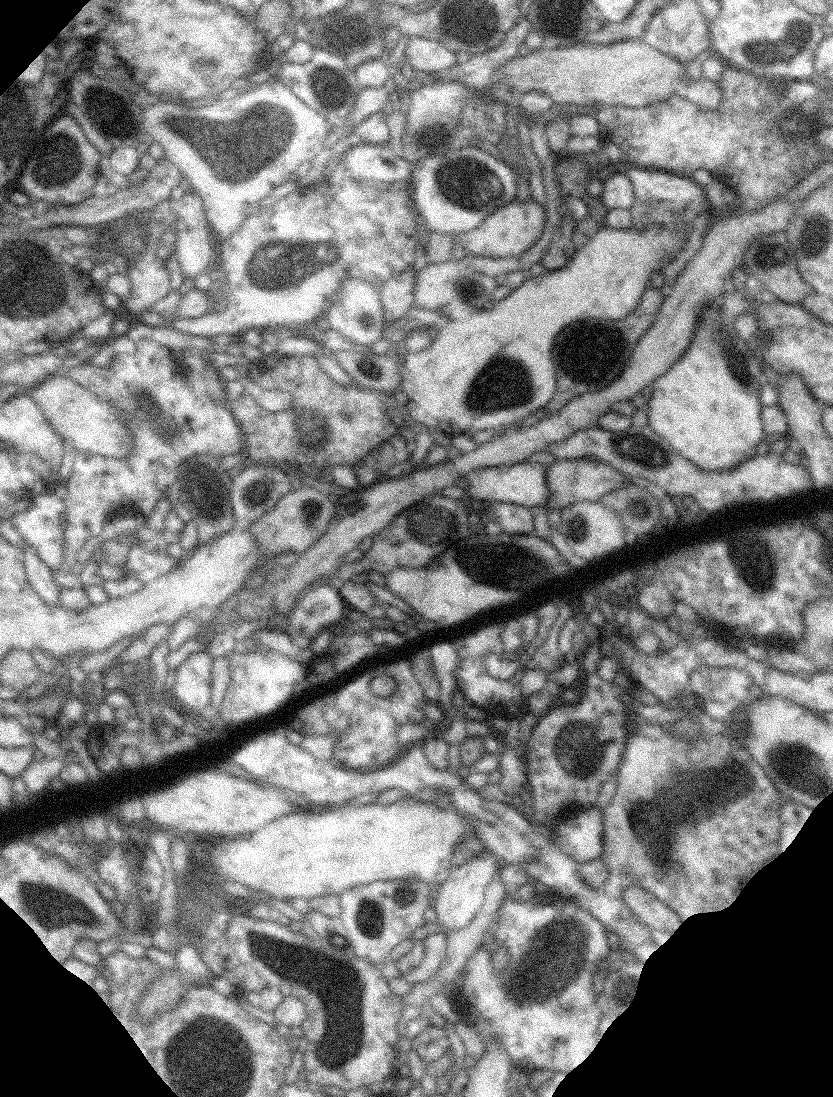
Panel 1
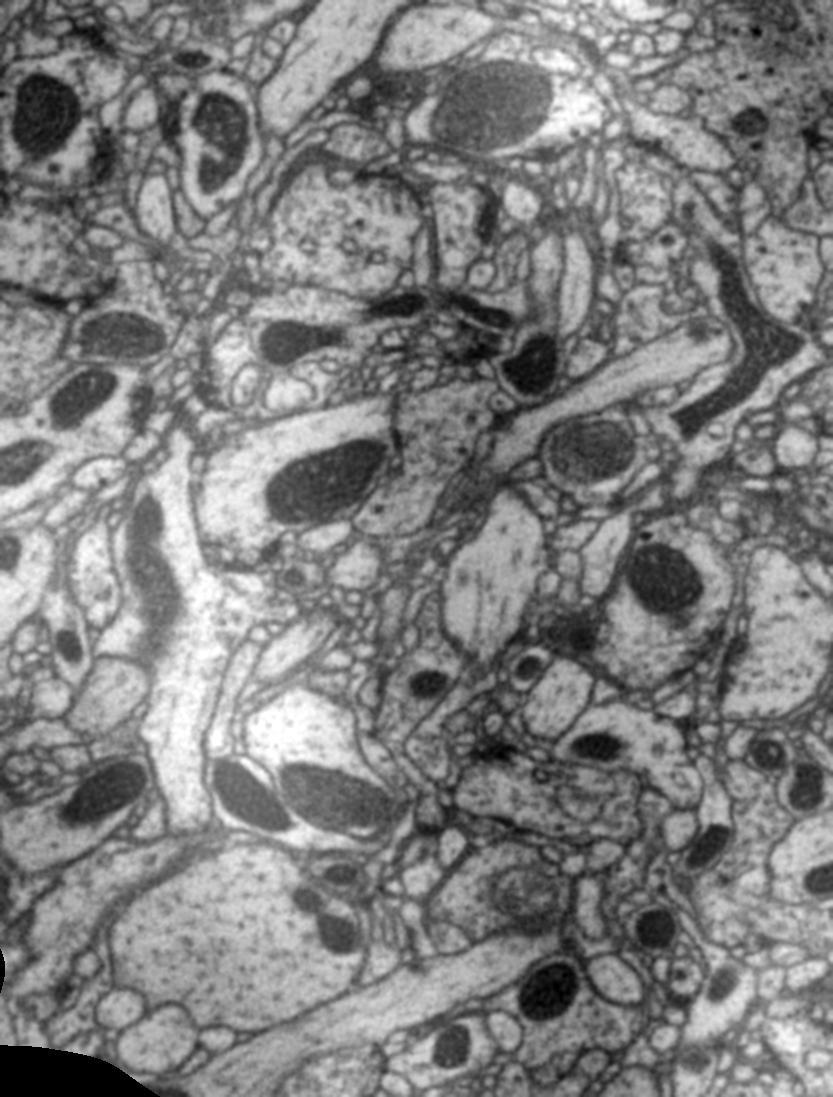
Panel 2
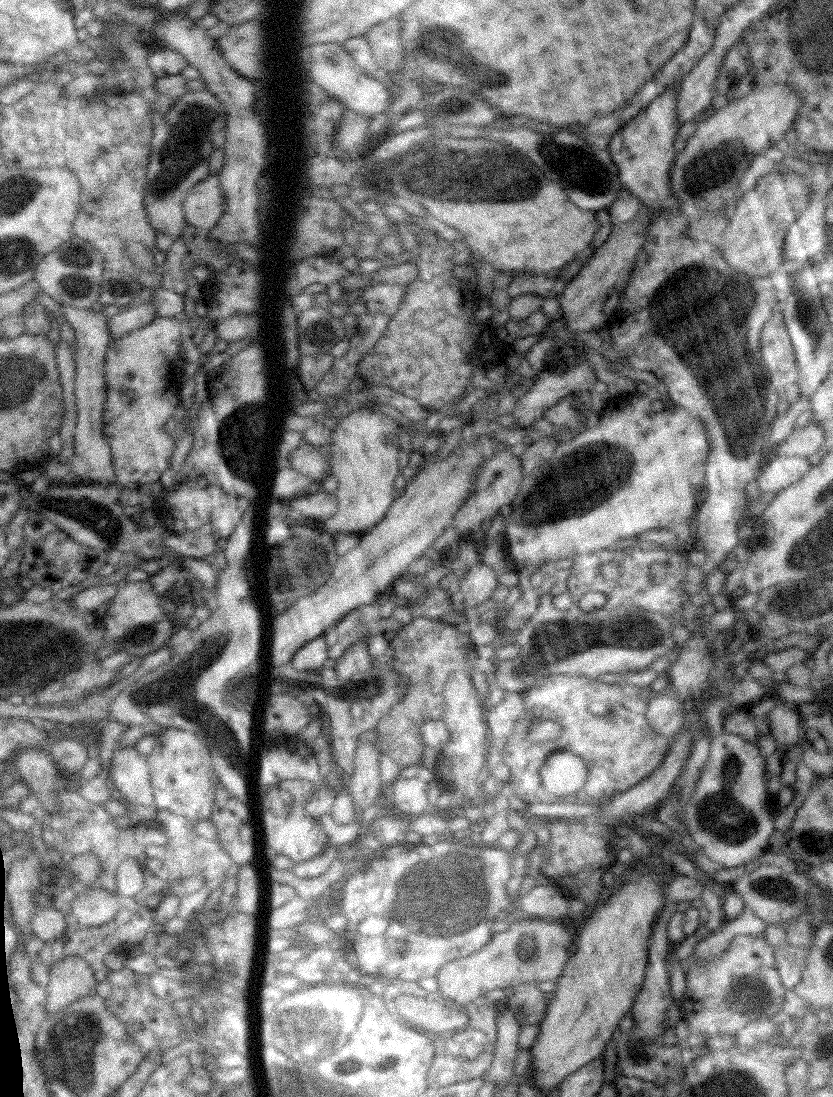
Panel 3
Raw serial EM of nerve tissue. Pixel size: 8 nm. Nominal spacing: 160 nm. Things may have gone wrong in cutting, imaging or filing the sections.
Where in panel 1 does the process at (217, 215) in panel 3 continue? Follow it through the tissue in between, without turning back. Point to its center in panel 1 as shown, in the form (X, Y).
(422, 54)

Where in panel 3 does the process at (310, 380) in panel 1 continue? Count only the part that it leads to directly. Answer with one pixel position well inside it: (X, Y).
(287, 563)

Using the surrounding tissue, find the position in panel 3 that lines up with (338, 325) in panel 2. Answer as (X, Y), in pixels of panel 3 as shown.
(568, 647)

